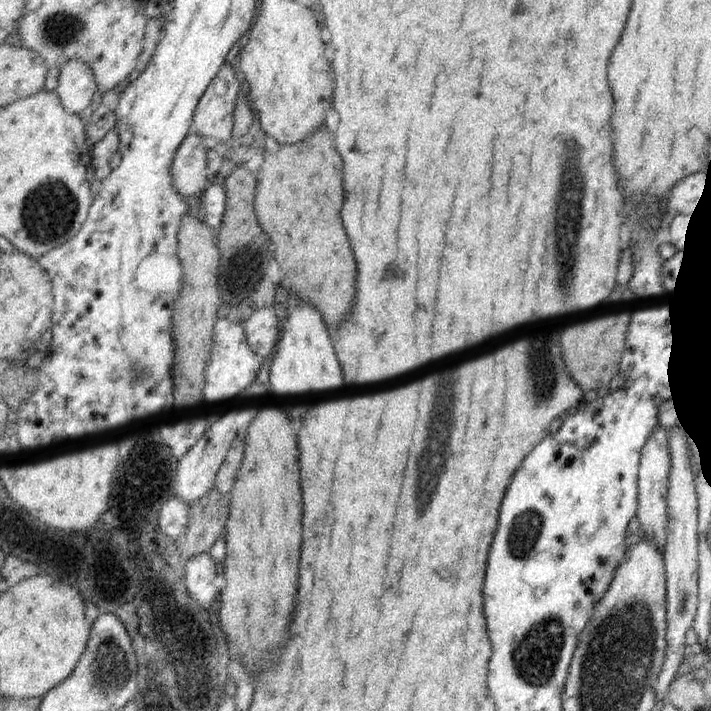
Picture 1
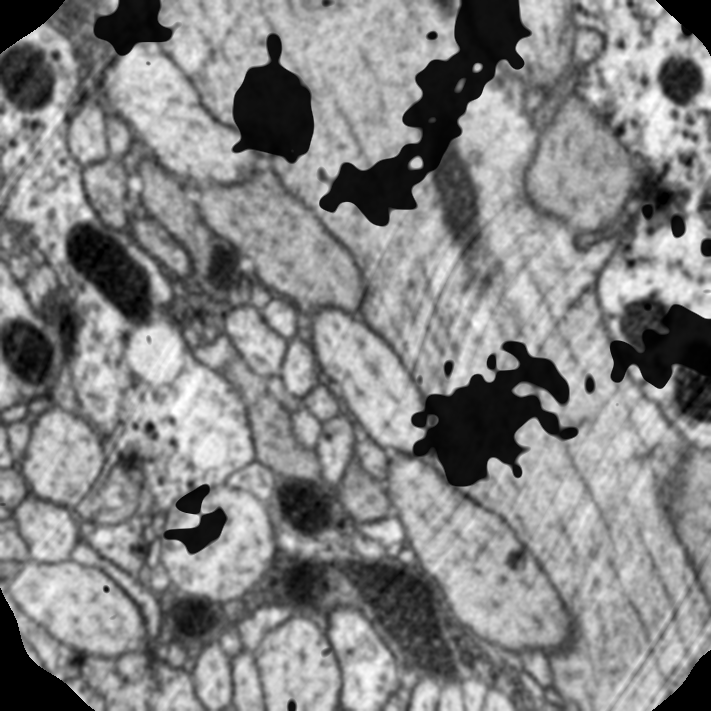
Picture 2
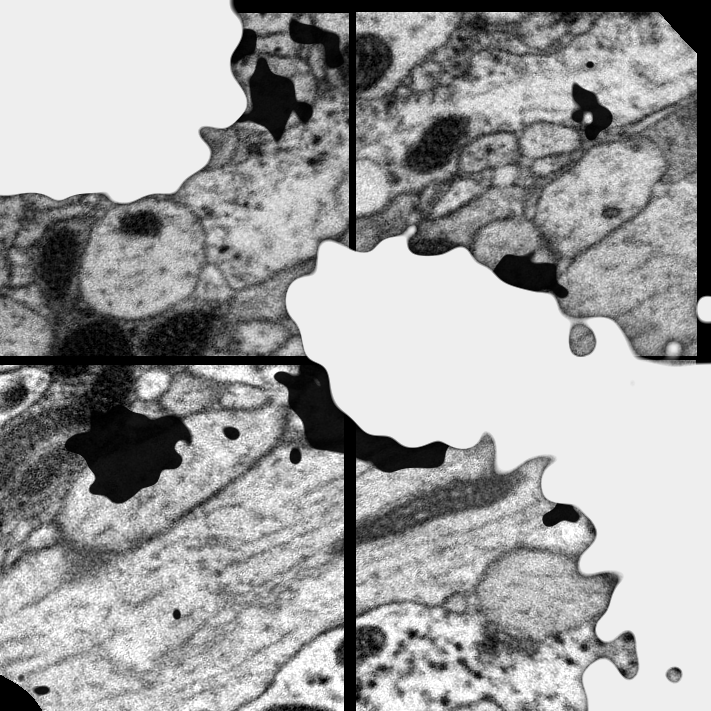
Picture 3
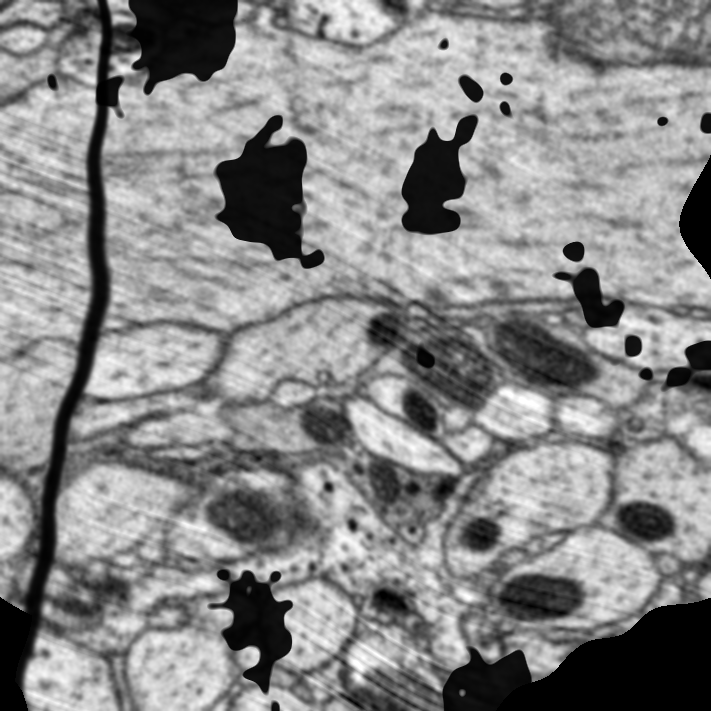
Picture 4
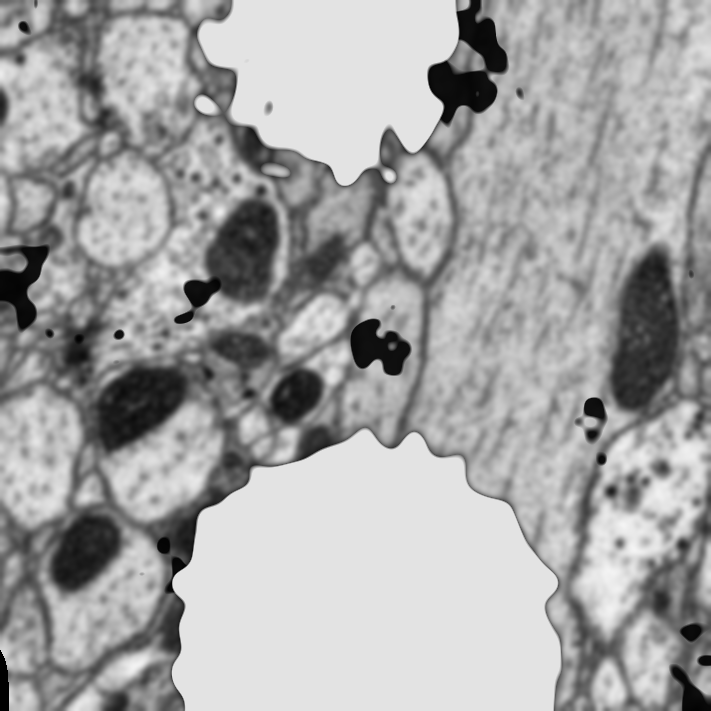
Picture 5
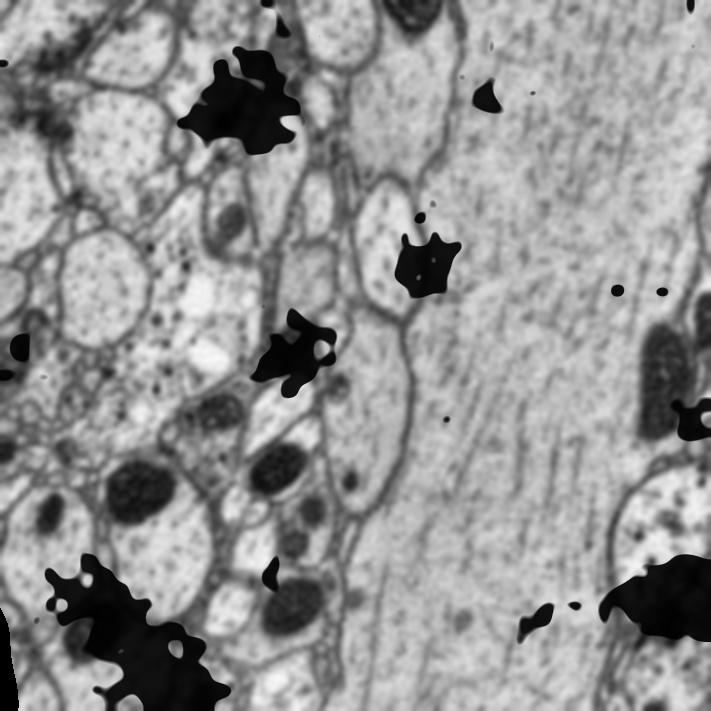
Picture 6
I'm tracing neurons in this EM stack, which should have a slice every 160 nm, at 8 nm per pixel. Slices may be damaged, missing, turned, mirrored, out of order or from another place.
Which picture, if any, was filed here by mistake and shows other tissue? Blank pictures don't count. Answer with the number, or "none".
none

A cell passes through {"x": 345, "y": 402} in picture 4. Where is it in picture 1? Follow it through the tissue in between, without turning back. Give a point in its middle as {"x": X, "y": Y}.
{"x": 234, "y": 366}

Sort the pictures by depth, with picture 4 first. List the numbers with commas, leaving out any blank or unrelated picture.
4, 6, 5, 1, 3, 2

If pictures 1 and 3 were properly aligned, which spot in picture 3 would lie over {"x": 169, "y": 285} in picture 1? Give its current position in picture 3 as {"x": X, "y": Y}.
{"x": 363, "y": 200}

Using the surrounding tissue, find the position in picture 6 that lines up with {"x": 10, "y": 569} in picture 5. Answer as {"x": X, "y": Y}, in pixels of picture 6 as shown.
{"x": 28, "y": 638}

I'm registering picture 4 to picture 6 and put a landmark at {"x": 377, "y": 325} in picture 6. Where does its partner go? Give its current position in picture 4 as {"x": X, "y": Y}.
{"x": 266, "y": 345}

